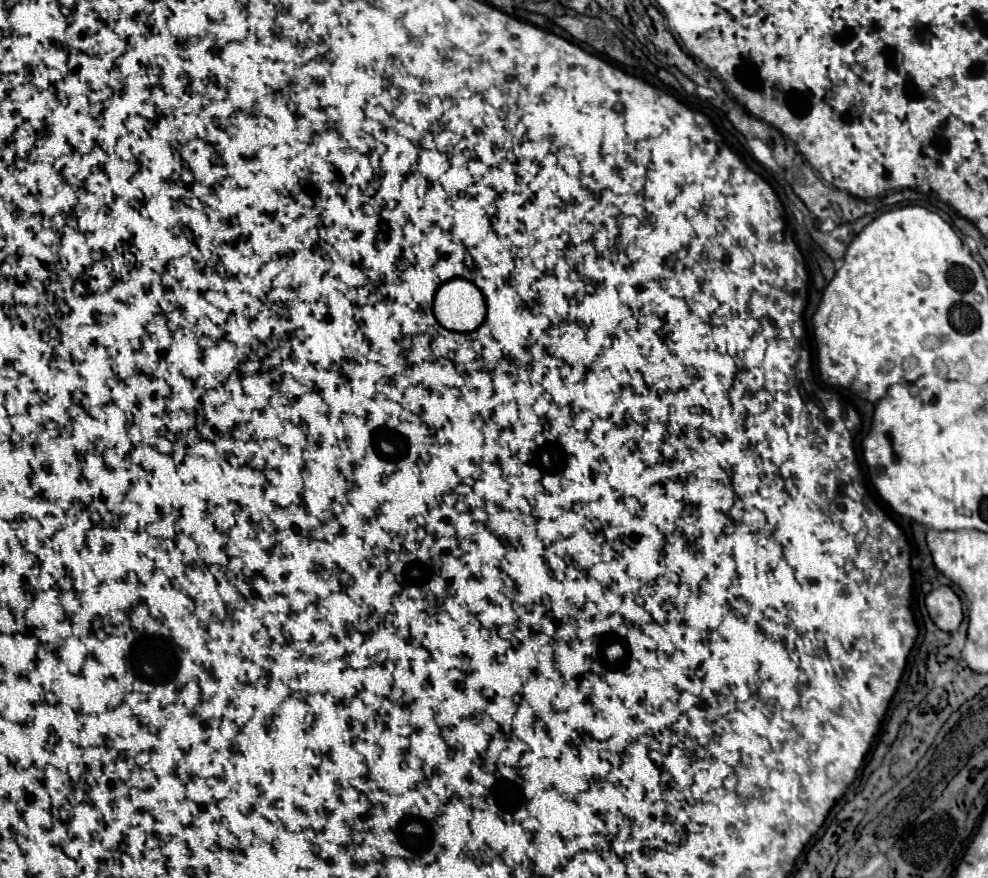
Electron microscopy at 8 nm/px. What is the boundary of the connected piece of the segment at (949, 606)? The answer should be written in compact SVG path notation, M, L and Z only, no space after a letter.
M938 586L926 596L926 608L940 630L958 630L964 614L958 594L950 586Z

